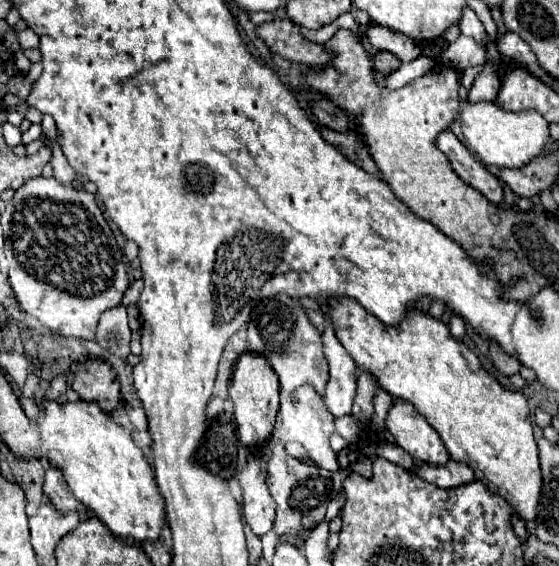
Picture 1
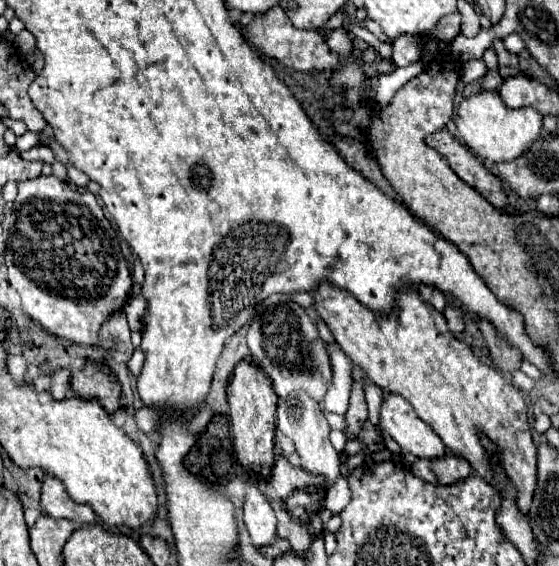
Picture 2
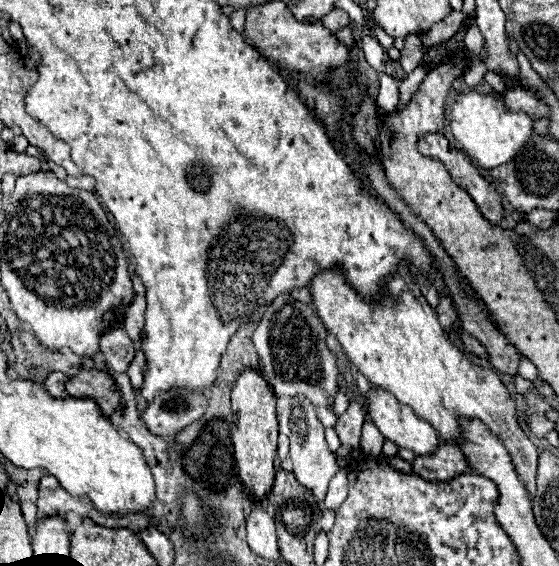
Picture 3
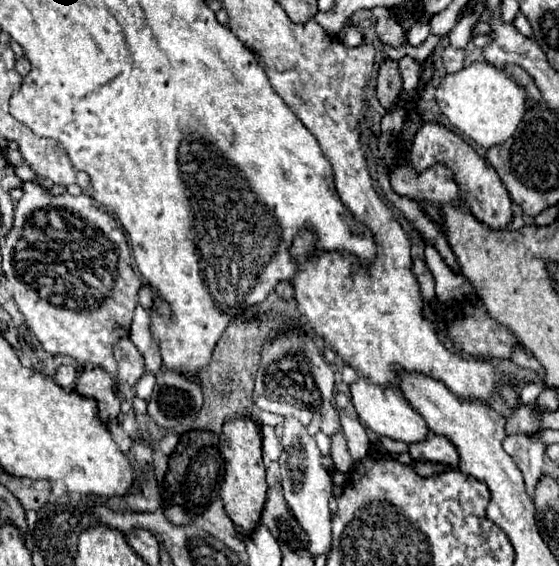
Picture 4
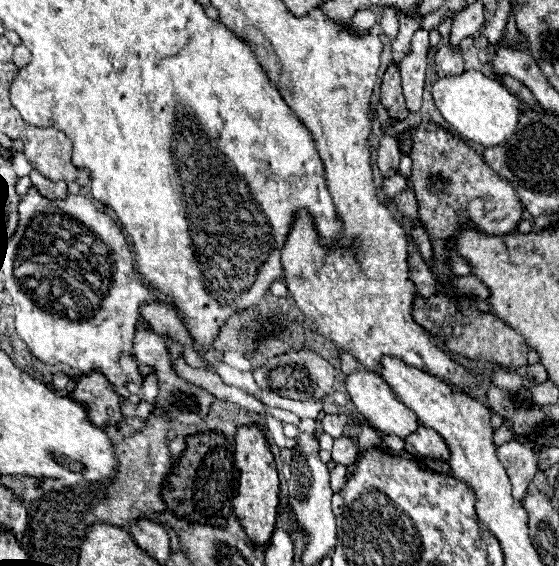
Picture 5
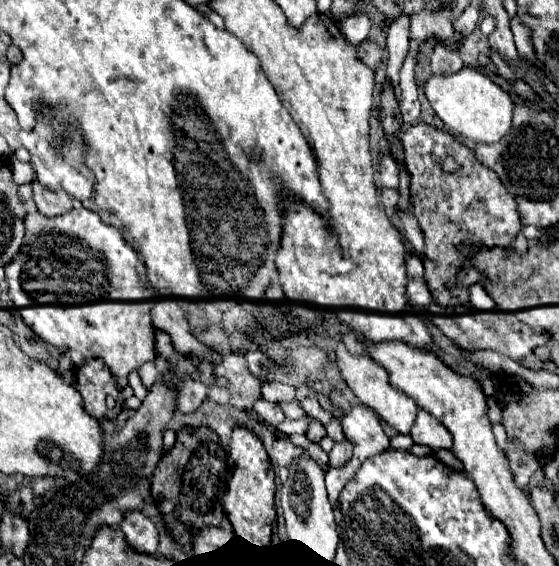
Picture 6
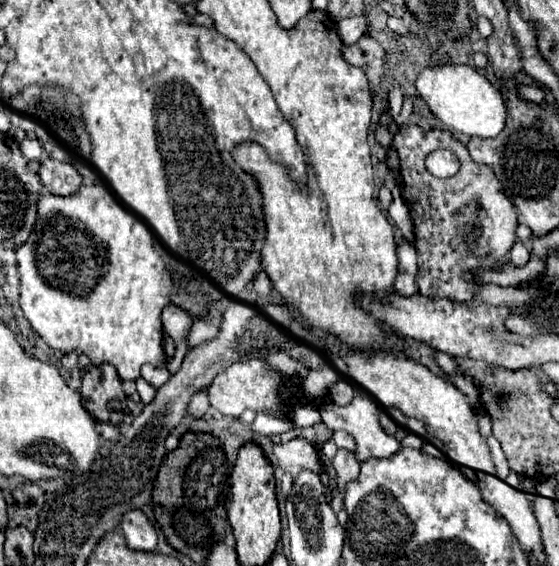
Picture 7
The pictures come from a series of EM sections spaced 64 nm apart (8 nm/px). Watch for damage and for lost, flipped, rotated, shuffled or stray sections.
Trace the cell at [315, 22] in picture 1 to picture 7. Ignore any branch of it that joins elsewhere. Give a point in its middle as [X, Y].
[290, 6]

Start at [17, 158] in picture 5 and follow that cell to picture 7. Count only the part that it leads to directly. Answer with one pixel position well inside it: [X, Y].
[32, 150]

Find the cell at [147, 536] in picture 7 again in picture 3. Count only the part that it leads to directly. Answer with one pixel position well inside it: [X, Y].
[162, 549]

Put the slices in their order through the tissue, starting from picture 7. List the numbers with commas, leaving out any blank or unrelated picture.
7, 6, 5, 4, 3, 2, 1

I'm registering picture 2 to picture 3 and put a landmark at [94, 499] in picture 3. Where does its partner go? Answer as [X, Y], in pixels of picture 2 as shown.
[94, 505]

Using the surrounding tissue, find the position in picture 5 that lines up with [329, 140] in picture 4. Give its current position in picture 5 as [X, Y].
[328, 138]

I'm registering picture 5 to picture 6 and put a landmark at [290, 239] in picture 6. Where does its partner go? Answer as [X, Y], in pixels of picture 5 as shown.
[288, 234]

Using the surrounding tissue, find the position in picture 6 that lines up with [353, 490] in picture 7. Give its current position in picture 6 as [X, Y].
[349, 491]

